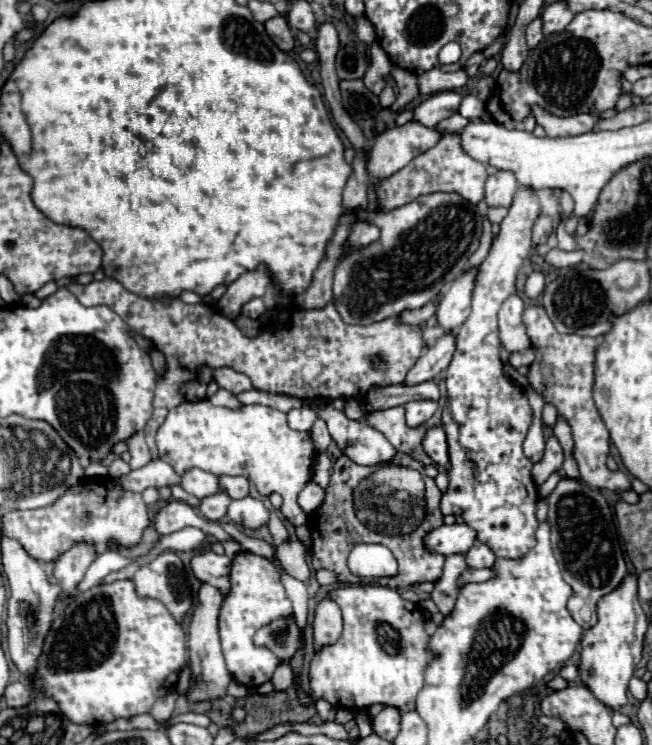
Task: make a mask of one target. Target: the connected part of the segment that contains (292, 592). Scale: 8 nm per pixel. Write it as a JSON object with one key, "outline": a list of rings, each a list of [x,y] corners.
{"outline":[[[285,572],[281,574],[281,582],[283,582],[285,590],[287,590],[289,600],[293,602],[293,614],[297,616],[297,624],[303,630],[305,624],[307,624],[307,590],[305,590],[305,584],[301,580],[291,578]]]}

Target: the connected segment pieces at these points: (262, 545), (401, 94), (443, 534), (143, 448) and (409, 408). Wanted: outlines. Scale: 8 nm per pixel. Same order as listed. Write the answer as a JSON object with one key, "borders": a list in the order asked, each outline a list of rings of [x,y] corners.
{"borders":[[[[221,524],[233,538],[237,538],[237,542],[241,544],[243,550],[247,552],[253,552],[253,554],[259,554],[259,556],[265,556],[267,560],[275,560],[275,544],[273,542],[265,542],[265,540],[259,540],[259,538],[253,538],[253,536],[247,536],[241,526],[237,524]]],[[[393,66],[391,74],[393,74],[393,78],[399,88],[397,98],[393,102],[393,106],[391,106],[391,110],[393,112],[401,112],[419,94],[419,90],[417,90],[417,75],[409,72],[409,70],[399,68],[399,66]]],[[[451,524],[439,526],[427,534],[425,546],[431,552],[439,552],[443,556],[451,554],[467,554],[467,550],[477,540],[477,532],[469,524]]],[[[139,430],[139,432],[135,432],[135,436],[131,436],[131,438],[125,440],[125,442],[127,442],[127,448],[129,448],[129,452],[131,452],[129,466],[133,468],[133,470],[143,468],[143,466],[151,460],[149,448],[147,448],[147,444],[145,444],[145,432]]],[[[413,400],[413,402],[407,402],[403,408],[405,408],[407,424],[409,426],[419,426],[435,414],[437,402],[435,400]]]]}

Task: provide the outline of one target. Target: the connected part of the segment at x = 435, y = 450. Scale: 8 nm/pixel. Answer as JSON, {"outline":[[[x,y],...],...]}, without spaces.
{"outline":[[[433,426],[425,432],[425,438],[421,442],[425,454],[439,466],[447,466],[449,456],[447,456],[447,442],[445,442],[445,432],[441,426]]]}

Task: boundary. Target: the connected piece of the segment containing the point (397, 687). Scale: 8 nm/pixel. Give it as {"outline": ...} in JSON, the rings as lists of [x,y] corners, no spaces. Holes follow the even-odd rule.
{"outline":[[[341,586],[327,594],[343,612],[343,640],[323,646],[311,662],[311,694],[329,700],[335,708],[361,710],[373,704],[395,706],[401,712],[415,710],[415,698],[423,688],[423,668],[427,656],[425,620],[415,604],[401,598],[387,586]],[[369,676],[367,682],[363,682]]]}

